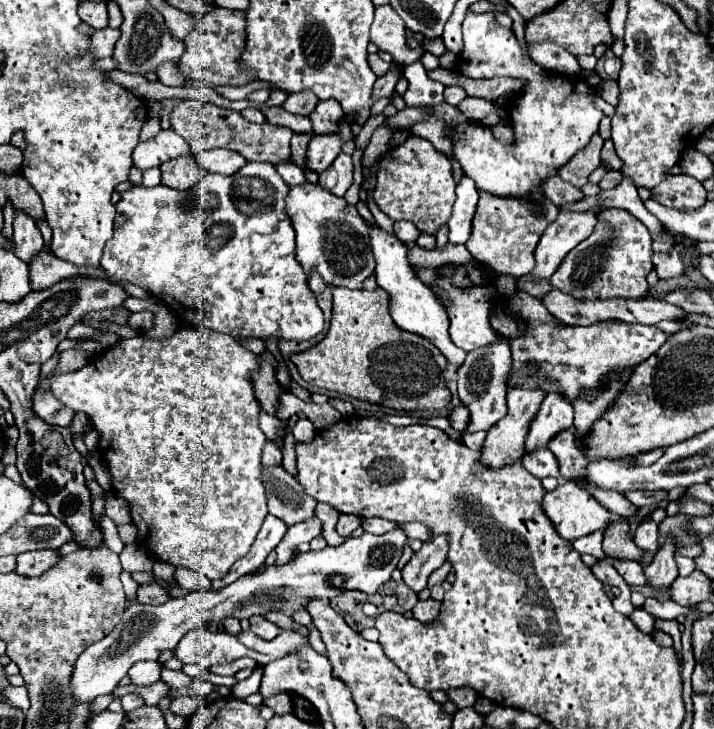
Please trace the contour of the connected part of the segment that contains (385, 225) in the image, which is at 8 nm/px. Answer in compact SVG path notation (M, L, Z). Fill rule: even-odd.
M369 191L367 193L367 196L368 196L368 206L375 219L376 224L388 232L394 233L393 231L394 221L392 221L392 219L390 219L384 212L382 212L378 208L373 198L373 191Z

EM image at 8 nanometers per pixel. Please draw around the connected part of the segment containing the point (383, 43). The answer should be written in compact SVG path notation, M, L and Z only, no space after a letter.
M380 5L374 11L374 23L370 27L370 41L392 55L400 65L410 65L422 56L422 48L412 49L406 45L406 27L400 15L390 5Z

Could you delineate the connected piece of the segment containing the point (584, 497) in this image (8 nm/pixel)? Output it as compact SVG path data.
M564 481L564 483L560 483L554 491L546 493L542 507L544 507L544 513L548 515L548 519L554 523L556 531L558 531L564 539L568 539L568 541L574 541L574 539L578 539L578 537L590 535L590 533L594 533L594 531L604 531L606 525L608 525L610 519L612 519L612 511L608 511L602 503L598 503L598 501L594 499L592 493L588 493L586 489L576 487L576 483L572 483L572 481Z

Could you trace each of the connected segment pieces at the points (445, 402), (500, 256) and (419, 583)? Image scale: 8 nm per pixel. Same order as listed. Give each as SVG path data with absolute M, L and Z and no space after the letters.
M334 287L332 293L334 309L326 339L290 357L306 383L394 411L446 409L450 405L452 393L442 379L448 361L436 351L436 345L422 335L396 327L384 289L366 291Z
M488 197L486 205L476 207L476 215L472 219L472 235L466 241L468 251L474 255L478 263L492 267L498 275L522 277L534 267L534 249L548 227L548 223L556 221L560 209L550 199L542 199L540 203L524 203L524 199L500 199Z
M440 535L432 543L424 543L418 553L412 555L412 559L404 565L402 577L404 583L410 585L416 593L426 589L426 581L432 571L436 571L444 561L446 561L446 551L448 543L446 537Z

